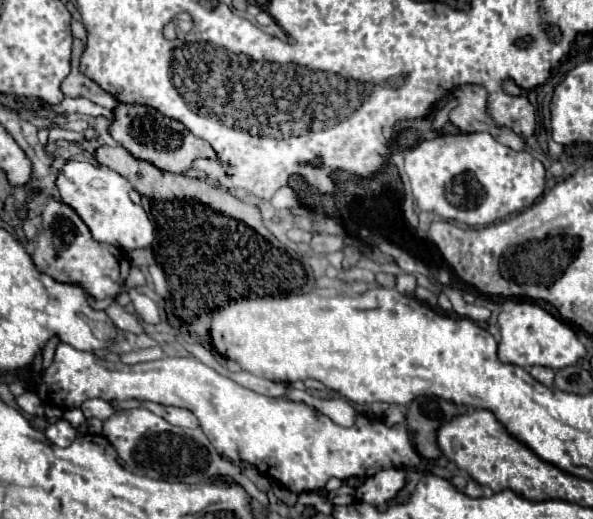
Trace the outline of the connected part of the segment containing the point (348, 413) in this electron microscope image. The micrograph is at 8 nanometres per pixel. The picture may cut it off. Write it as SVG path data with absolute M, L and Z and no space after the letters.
M331 398L331 400L313 400L313 404L327 414L333 422L341 426L351 426L355 420L355 410L345 398Z

